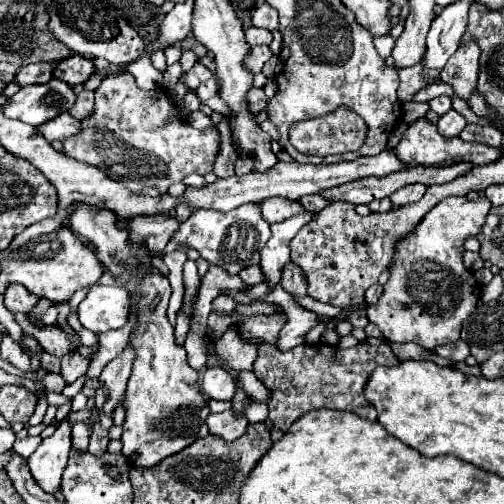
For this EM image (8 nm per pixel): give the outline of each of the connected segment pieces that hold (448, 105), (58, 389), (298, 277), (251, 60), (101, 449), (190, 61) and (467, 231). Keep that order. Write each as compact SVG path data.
M440 95L440 97L432 99L432 101L430 101L430 109L436 111L438 115L448 113L448 111L452 109L452 97L448 97L448 95Z
M48 373L40 381L46 391L54 391L54 393L62 393L62 389L66 387L66 383L64 383L64 379L62 379L60 373Z
M288 263L288 267L284 267L284 275L282 275L280 285L290 295L302 295L302 297L308 295L308 279L300 271L300 267L296 267L294 263Z
M258 45L252 49L252 53L248 55L248 69L254 73L260 73L262 65L272 57L272 49L268 45Z
M96 423L94 431L90 435L88 453L92 453L94 457L102 457L106 453L106 445L108 445L108 433L106 433L106 429L100 427L100 423Z
M182 51L182 57L180 57L180 65L182 65L182 77L180 77L180 83L184 85L184 75L186 71L190 71L196 63L196 55L192 51Z
M448 197L440 201L416 227L408 239L404 239L394 255L394 263L390 267L390 279L384 285L384 293L378 299L378 303L368 307L368 319L376 323L382 331L382 335L392 343L408 343L414 341L426 349L436 349L440 345L448 345L460 339L460 329L464 319L476 309L476 303L480 299L480 287L472 273L462 263L462 243L466 237L474 237L476 231L480 231L484 223L484 215L488 215L492 203L488 203L486 197L480 197L478 201L468 201L466 197Z

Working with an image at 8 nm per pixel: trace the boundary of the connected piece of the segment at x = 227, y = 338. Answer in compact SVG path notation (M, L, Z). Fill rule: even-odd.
M226 331L214 345L216 357L232 371L240 369L252 369L252 363L256 359L254 347L244 345L234 331Z

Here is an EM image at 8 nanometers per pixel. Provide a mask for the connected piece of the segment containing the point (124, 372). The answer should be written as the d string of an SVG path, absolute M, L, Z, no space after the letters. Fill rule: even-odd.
M124 349L124 353L118 355L114 361L110 361L104 367L102 375L98 377L100 379L100 385L104 385L108 389L108 399L104 403L104 413L108 417L114 415L116 407L124 399L124 387L126 387L126 381L128 381L130 371L132 371L132 351Z

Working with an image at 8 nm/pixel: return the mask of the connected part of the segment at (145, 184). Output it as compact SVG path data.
M124 71L106 75L94 91L94 97L94 111L80 123L80 133L62 141L64 155L100 167L110 179L116 179L134 193L150 197L168 193L172 183L192 173L206 175L212 171L220 145L218 129L198 131L184 119L178 119L178 109L166 89L144 91L136 85L136 79Z

